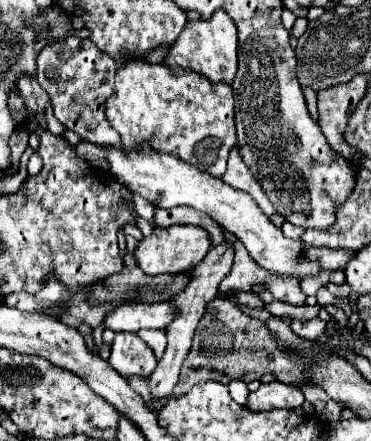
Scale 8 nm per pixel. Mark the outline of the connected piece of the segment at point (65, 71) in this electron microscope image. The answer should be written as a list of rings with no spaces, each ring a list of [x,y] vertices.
[[[70,35],[64,41],[46,45],[38,53],[36,79],[42,85],[42,89],[50,95],[56,119],[66,129],[76,131],[88,143],[94,143],[98,147],[116,145],[116,149],[122,149],[120,135],[108,125],[104,115],[106,101],[114,89],[114,75],[116,63],[112,61],[112,57],[108,57],[104,51],[92,45],[92,41],[84,41],[74,35]]]

